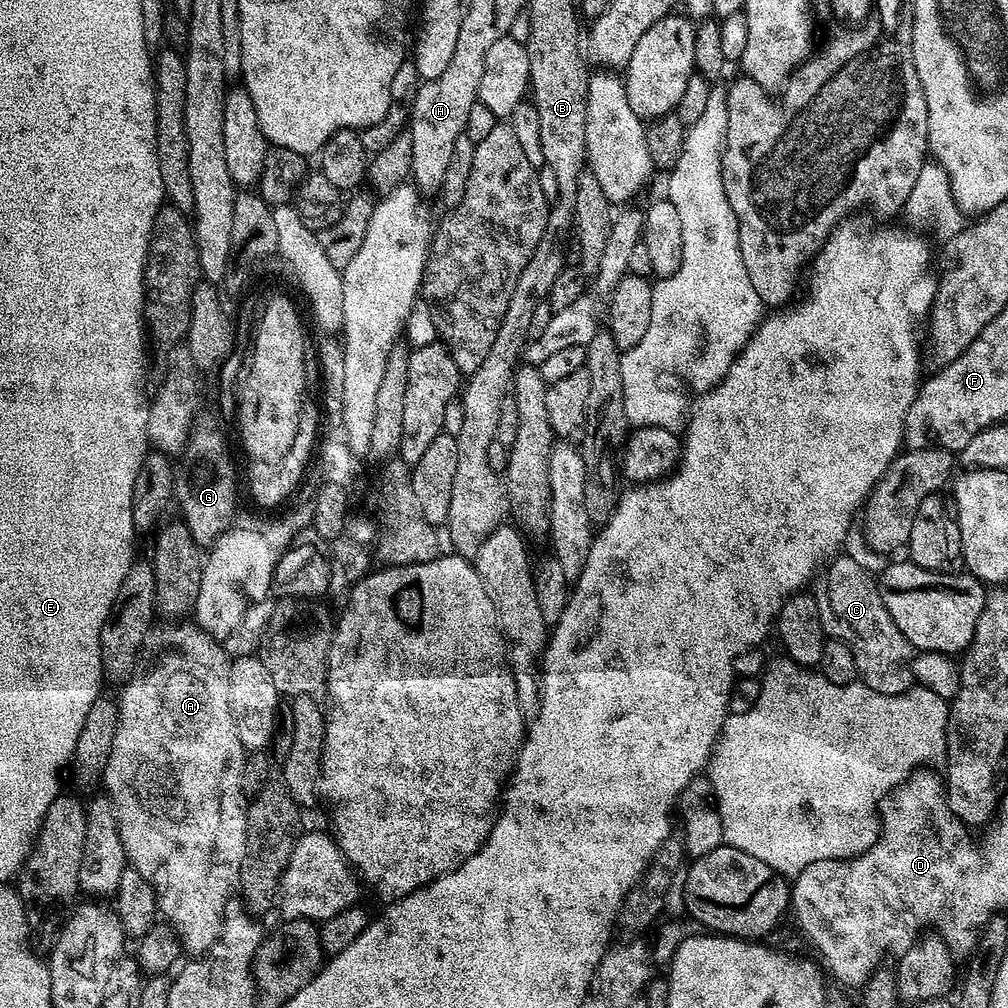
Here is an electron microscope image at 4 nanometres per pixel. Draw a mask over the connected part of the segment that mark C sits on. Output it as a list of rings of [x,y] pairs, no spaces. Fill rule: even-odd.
[[[837,554],[819,573],[814,595],[825,637],[850,646],[859,683],[887,696],[902,696],[913,687],[914,649],[906,634],[894,626],[894,618],[890,618],[890,610],[886,610],[882,602],[880,586],[873,573],[858,566],[854,558]]]

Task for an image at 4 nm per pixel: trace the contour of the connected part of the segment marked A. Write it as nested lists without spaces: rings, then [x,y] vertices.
[[[164,622],[164,625],[153,627],[148,637],[144,640],[142,655],[138,661],[138,667],[127,679],[123,685],[124,693],[118,696],[120,705],[120,721],[116,727],[114,734],[114,746],[110,750],[110,758],[108,765],[102,777],[102,784],[107,795],[112,798],[112,806],[116,810],[116,821],[120,827],[120,837],[122,838],[122,846],[128,855],[128,862],[142,874],[146,882],[155,890],[158,890],[158,908],[165,916],[167,923],[173,932],[179,937],[181,945],[185,949],[188,948],[192,954],[203,954],[214,941],[220,939],[220,927],[224,922],[214,922],[208,918],[208,896],[218,896],[212,894],[212,880],[216,876],[214,870],[206,870],[206,866],[214,866],[214,864],[206,864],[204,856],[206,852],[202,848],[206,846],[214,846],[216,844],[216,834],[218,834],[218,818],[222,818],[222,808],[224,808],[224,796],[222,796],[222,788],[230,788],[230,776],[244,776],[244,762],[246,759],[246,750],[242,746],[242,738],[238,738],[238,726],[234,718],[234,710],[230,702],[230,674],[232,673],[232,665],[230,657],[224,651],[223,643],[216,639],[206,630],[199,627],[195,622]]]

